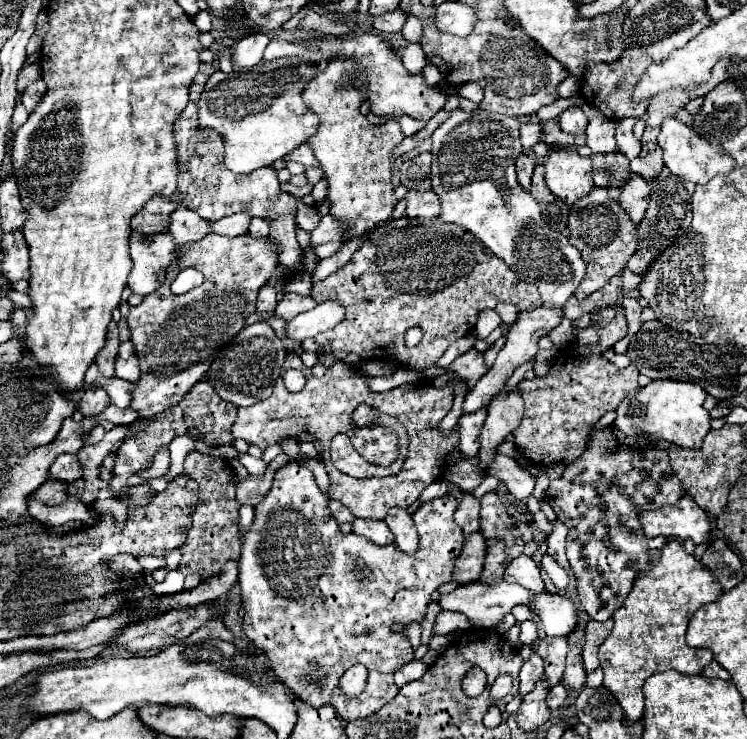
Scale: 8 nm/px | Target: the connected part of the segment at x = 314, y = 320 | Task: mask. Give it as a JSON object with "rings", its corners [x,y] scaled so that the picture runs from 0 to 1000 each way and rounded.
{"rings":[[[430,409],[419,419],[411,419],[392,430],[384,438],[384,455],[390,460],[408,460],[419,457],[435,447],[448,444],[462,430],[462,419],[456,409]]]}

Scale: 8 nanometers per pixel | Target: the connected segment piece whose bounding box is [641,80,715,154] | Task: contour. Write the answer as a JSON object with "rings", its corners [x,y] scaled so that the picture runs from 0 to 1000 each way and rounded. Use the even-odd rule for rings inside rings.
{"rings":[[[949,108],[949,114],[928,119],[928,122],[898,122],[898,124],[888,124],[880,133],[874,133],[874,138],[866,146],[866,173],[861,181],[861,208],[869,208],[871,203],[877,203],[880,198],[880,184],[885,176],[885,168],[890,160],[896,157],[906,157],[906,149],[917,146],[917,141],[928,133],[933,133],[933,124],[938,124],[938,130],[946,130],[952,124],[952,119],[957,119],[957,111]]]}

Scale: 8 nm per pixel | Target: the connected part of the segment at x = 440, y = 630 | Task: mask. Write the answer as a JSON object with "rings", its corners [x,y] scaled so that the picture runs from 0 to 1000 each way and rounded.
{"rings":[[[590,828],[582,842],[582,858],[601,858],[609,853],[628,853],[633,850],[622,831],[614,828]]]}

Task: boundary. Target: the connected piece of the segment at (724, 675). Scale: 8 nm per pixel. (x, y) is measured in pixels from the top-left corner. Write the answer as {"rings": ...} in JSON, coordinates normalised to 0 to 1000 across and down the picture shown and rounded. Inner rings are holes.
{"rings":[[[957,893],[941,907],[941,915],[946,917],[965,917],[965,920],[976,920],[976,909],[971,904],[965,904]]]}

